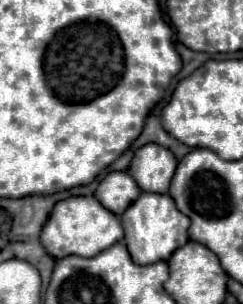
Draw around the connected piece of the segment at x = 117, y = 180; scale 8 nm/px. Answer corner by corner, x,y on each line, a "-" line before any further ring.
112,171
100,181
94,195
108,211
122,215
124,209
136,201
140,189
136,187
136,181
132,179
132,175
128,175
128,171

